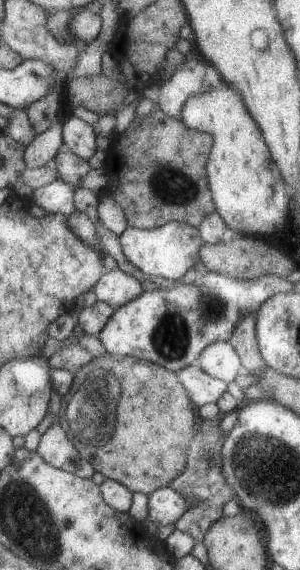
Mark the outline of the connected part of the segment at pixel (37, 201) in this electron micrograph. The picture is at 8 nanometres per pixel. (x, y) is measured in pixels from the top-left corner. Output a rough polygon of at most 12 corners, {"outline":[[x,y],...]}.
{"outline":[[60,179],[33,191],[46,213],[75,213],[74,188]]}

